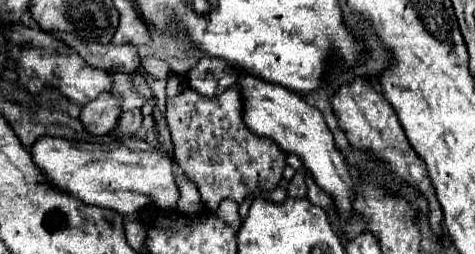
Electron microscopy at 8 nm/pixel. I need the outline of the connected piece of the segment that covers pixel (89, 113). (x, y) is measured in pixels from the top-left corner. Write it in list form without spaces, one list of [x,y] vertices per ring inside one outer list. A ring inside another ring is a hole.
[[[101,93],[97,99],[89,101],[87,105],[81,107],[81,123],[85,133],[93,137],[103,137],[109,135],[119,119],[119,109],[121,99],[115,97],[113,93]]]

